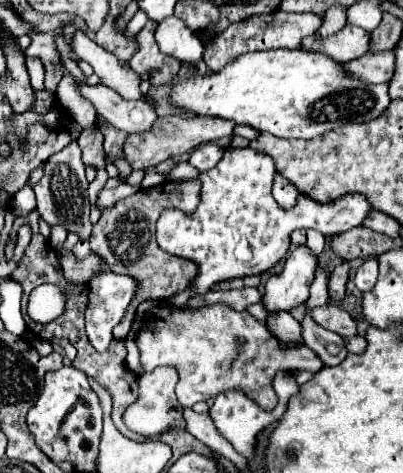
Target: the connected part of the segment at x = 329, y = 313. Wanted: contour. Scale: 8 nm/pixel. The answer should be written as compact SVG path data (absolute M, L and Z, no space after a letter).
M318 306L318 308L312 308L310 310L310 318L320 324L322 328L330 330L330 332L336 332L338 336L342 338L350 338L350 336L356 336L356 322L352 320L352 316L338 308L338 306Z

